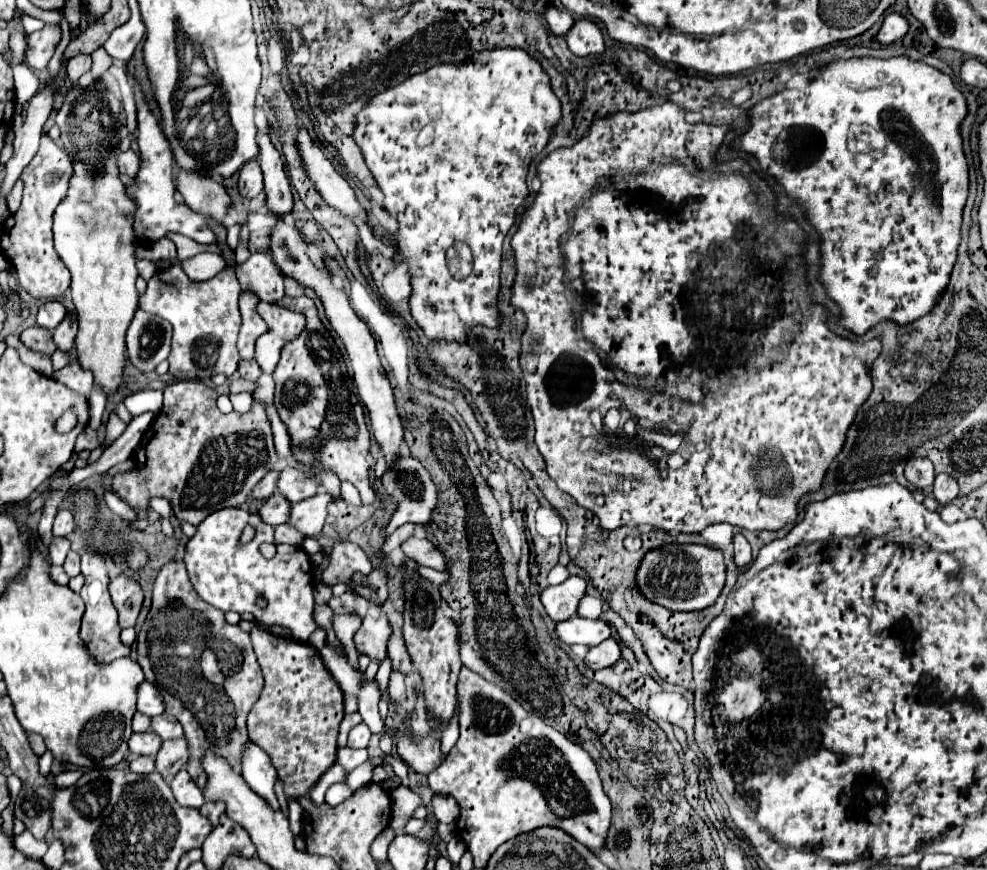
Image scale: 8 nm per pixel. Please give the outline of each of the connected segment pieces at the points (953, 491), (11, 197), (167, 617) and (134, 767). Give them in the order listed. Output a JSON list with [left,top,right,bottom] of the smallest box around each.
[[934,475,958,505],[8,179,24,213],[136,559,264,789],[130,757,154,773]]

